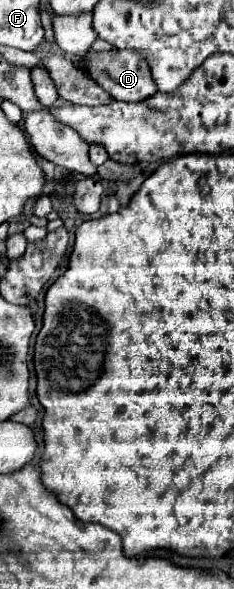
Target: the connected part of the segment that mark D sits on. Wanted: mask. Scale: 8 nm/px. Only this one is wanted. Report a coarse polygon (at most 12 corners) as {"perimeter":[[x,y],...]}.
{"perimeter":[[89,50],[85,72],[115,100],[157,92],[135,50]]}

